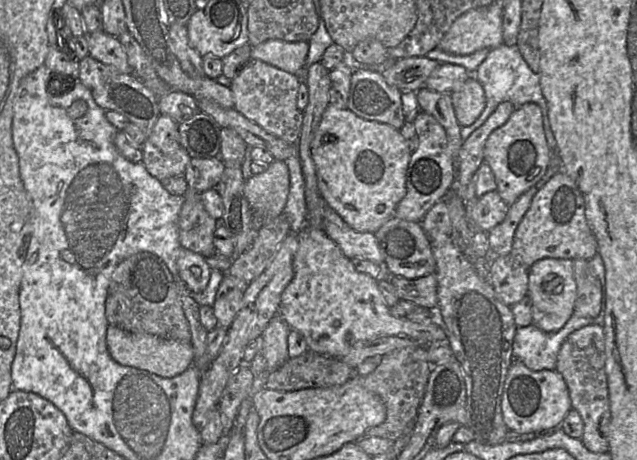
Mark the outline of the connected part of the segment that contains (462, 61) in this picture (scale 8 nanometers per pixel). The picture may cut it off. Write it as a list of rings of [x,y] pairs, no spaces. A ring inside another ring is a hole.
[[[502,44],[495,49],[481,49],[469,55],[454,55],[435,48],[428,52],[426,57],[440,63],[456,64],[464,67],[470,74],[474,74],[484,89],[486,96],[485,109],[472,125],[461,128],[463,141],[467,140],[468,137],[487,120],[497,106],[505,101],[511,102],[515,108],[519,108],[527,103],[537,104],[542,111],[543,126],[550,124],[547,102],[541,90],[540,75],[534,73],[529,68],[517,45],[507,46]]]

